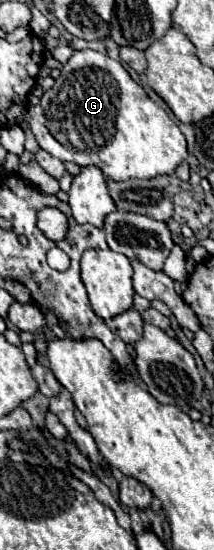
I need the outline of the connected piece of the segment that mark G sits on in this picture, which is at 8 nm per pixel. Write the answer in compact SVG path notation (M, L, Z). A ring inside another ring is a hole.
M93 49L75 51L71 55L71 59L61 69L61 77L49 91L45 91L41 103L37 107L29 107L25 121L35 133L35 139L41 149L61 161L73 161L81 167L97 165L113 181L125 181L131 177L151 179L157 175L171 175L189 155L185 135L165 113L165 109L147 97L143 87L139 87L129 77L129 73L119 61L113 61L109 55Z

